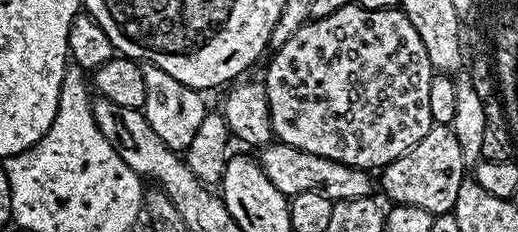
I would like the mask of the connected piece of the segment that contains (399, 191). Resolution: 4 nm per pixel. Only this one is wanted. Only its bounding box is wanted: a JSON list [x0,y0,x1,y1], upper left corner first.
[378,124,466,216]

